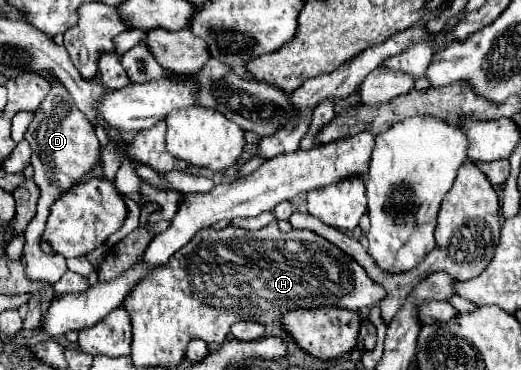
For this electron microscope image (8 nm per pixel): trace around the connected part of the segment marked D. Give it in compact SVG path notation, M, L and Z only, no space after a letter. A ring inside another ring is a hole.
M55 82L49 96L43 100L41 108L33 110L33 120L23 134L23 138L31 146L31 166L35 172L35 182L41 188L41 198L37 202L37 214L31 220L31 224L25 230L27 244L23 248L23 258L27 264L27 276L33 280L47 280L55 284L65 272L65 258L49 258L39 248L39 236L45 230L45 222L49 216L49 206L55 198L59 198L63 192L67 192L75 182L81 180L83 174L87 174L91 168L97 166L99 160L99 140L95 136L93 126L87 122L83 112L73 104L69 92Z

